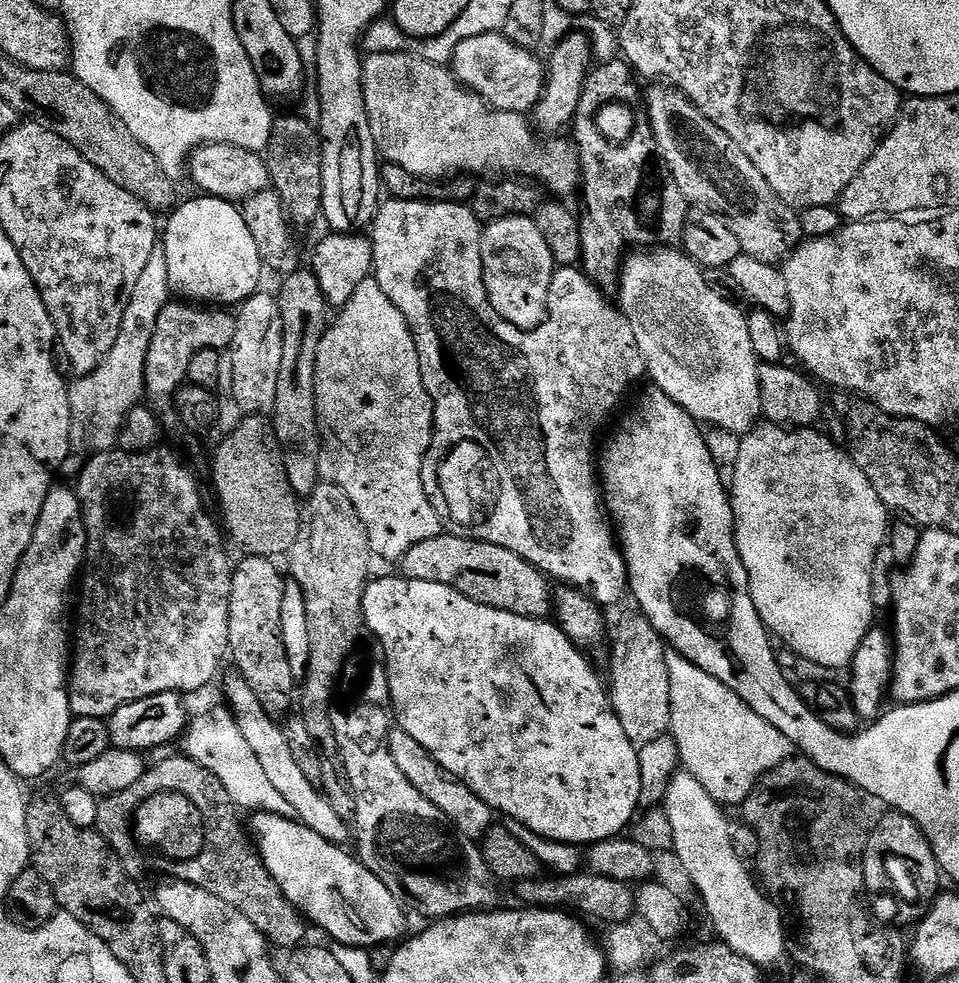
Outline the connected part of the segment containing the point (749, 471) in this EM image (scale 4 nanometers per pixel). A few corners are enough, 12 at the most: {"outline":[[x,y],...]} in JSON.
{"outline":[[740,442],[736,545],[764,627],[847,668],[889,509],[843,447]]}

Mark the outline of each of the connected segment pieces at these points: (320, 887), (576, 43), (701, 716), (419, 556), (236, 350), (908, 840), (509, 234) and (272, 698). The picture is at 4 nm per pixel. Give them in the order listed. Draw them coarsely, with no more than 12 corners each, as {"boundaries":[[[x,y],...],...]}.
{"boundaries":[[[299,819],[250,832],[297,912],[330,941],[405,935],[405,905]],[[575,30],[553,47],[537,131],[561,135],[577,114],[594,57]],[[693,664],[671,665],[683,771],[743,805],[790,738]],[[441,534],[403,575],[482,606],[542,620],[549,577],[514,550]],[[239,305],[230,355],[241,413],[275,413],[282,310]],[[895,810],[865,843],[865,881],[932,903],[942,870],[932,844]],[[535,219],[483,229],[484,285],[508,324],[548,320],[558,268]],[[275,559],[232,574],[230,660],[269,714],[298,679],[283,645]]]}

